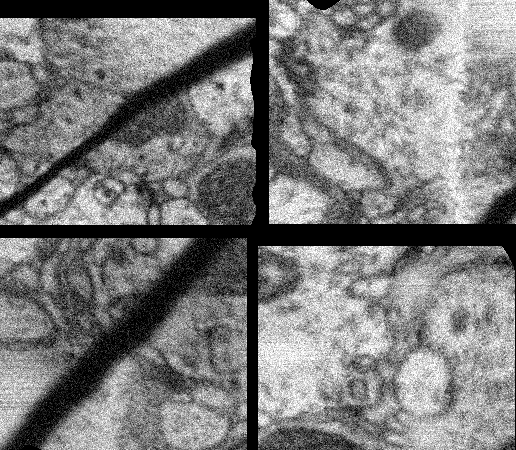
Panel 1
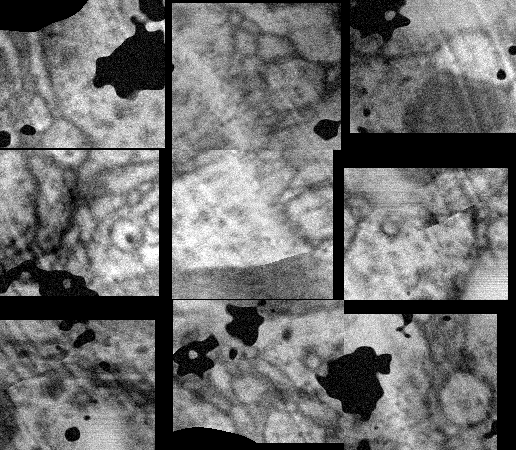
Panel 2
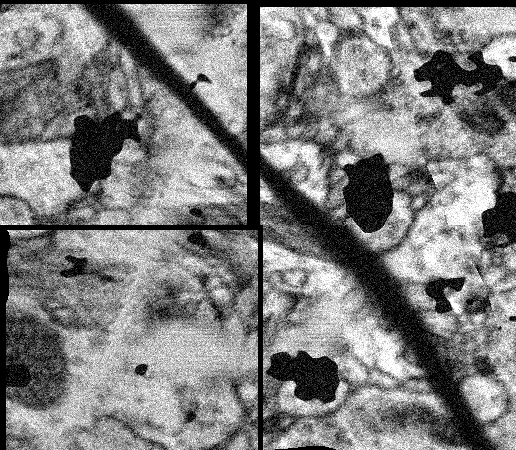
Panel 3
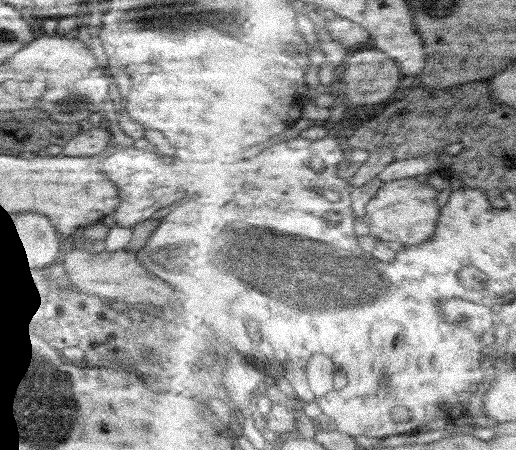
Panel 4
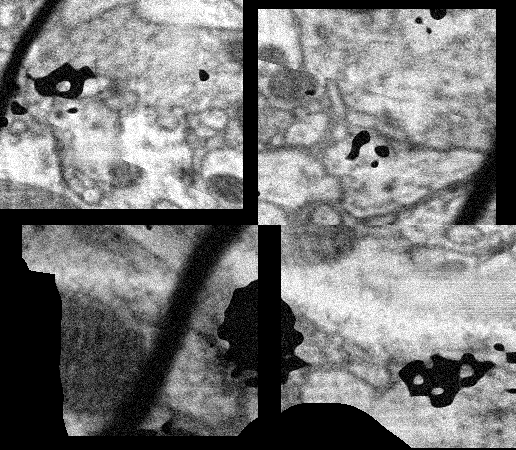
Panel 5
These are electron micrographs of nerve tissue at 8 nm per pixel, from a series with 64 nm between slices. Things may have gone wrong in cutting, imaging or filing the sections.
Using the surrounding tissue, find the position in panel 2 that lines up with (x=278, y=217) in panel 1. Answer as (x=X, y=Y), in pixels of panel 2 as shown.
(x=7, y=191)

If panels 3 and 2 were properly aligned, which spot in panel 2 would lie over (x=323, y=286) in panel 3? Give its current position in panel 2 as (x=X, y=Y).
(x=271, y=339)

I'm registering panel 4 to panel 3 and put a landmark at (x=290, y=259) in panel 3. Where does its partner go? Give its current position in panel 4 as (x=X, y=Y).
(x=238, y=295)

